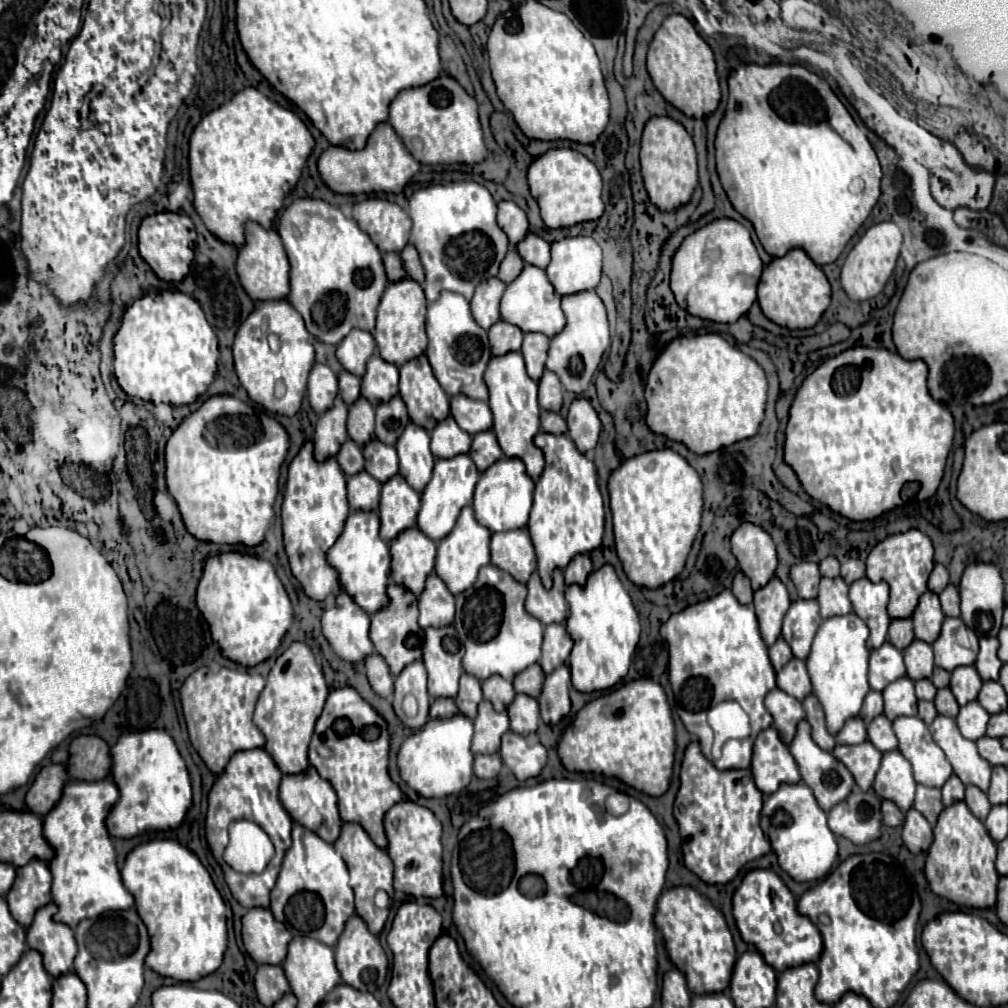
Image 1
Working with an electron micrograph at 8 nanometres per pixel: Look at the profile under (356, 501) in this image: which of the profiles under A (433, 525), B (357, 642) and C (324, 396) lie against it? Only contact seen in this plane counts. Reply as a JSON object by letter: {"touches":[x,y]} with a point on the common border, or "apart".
{"A":"apart","B":"apart","C":"apart"}

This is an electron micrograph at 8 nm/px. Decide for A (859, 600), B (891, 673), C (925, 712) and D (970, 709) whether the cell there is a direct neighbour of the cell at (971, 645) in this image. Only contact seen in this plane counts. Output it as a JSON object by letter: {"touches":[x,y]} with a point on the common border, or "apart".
{"A":"apart","B":"apart","C":"apart","D":"apart"}

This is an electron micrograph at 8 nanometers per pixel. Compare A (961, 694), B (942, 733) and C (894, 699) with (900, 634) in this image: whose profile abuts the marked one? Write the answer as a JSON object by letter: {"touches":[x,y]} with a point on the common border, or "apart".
{"A":"apart","B":"apart","C":"apart"}

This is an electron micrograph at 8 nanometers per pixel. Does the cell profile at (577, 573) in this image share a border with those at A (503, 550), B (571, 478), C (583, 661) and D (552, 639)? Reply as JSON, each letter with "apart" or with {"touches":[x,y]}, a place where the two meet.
{"A":"apart","B":{"touches":[574,557]},"C":{"touches":[584,583]},"D":"apart"}

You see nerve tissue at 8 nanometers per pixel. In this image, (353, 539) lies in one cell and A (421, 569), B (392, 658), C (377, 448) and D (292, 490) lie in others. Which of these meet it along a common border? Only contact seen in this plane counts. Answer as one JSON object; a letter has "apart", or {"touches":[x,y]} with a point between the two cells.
{"A":{"touches":[390,562]},"B":{"touches":[387,597]},"C":"apart","D":{"touches":[329,549]}}

